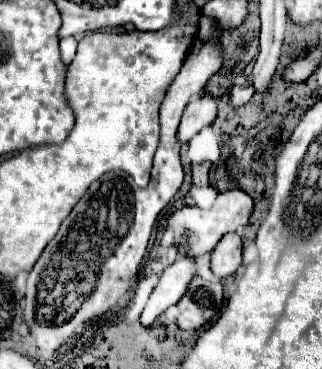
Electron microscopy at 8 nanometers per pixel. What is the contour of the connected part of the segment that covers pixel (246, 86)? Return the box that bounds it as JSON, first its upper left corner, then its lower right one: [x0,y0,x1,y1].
[231,80,255,106]

